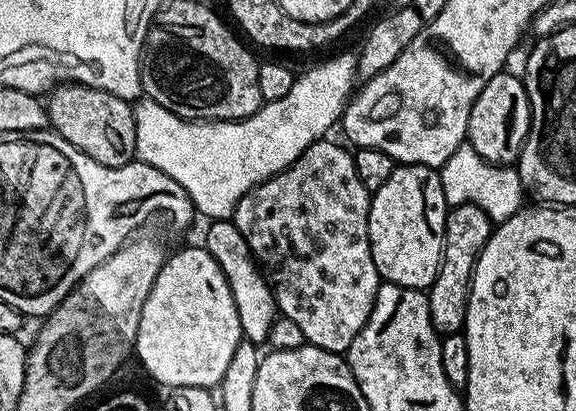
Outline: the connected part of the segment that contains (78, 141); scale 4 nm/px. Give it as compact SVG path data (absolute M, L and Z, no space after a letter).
M57 84L51 89L45 103L47 119L54 132L81 150L81 154L93 158L93 162L120 168L136 159L136 109L122 95L84 84Z

